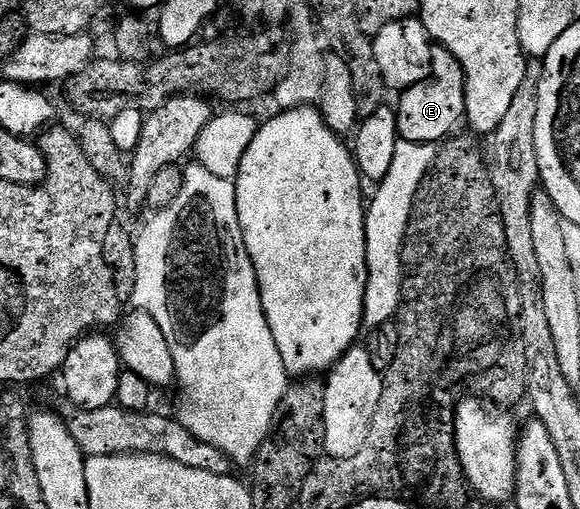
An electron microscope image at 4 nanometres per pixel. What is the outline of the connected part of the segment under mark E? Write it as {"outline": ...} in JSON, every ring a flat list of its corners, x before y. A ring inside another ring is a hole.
{"outline":[[435,46,432,53,430,75,420,85,412,85,397,96,398,137,404,142,420,139,426,142,440,142,455,134,454,131,466,117,466,78,460,61,452,57,443,47]]}

